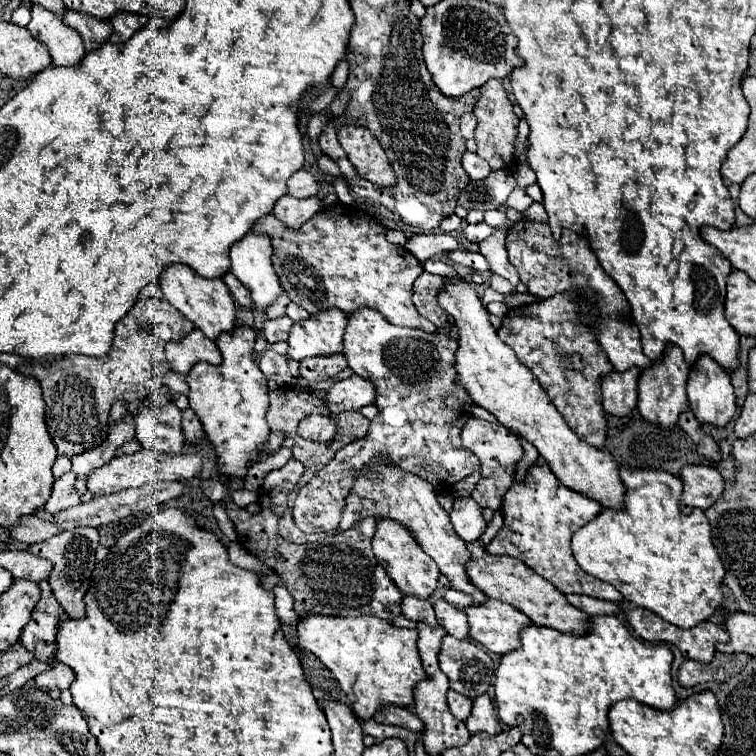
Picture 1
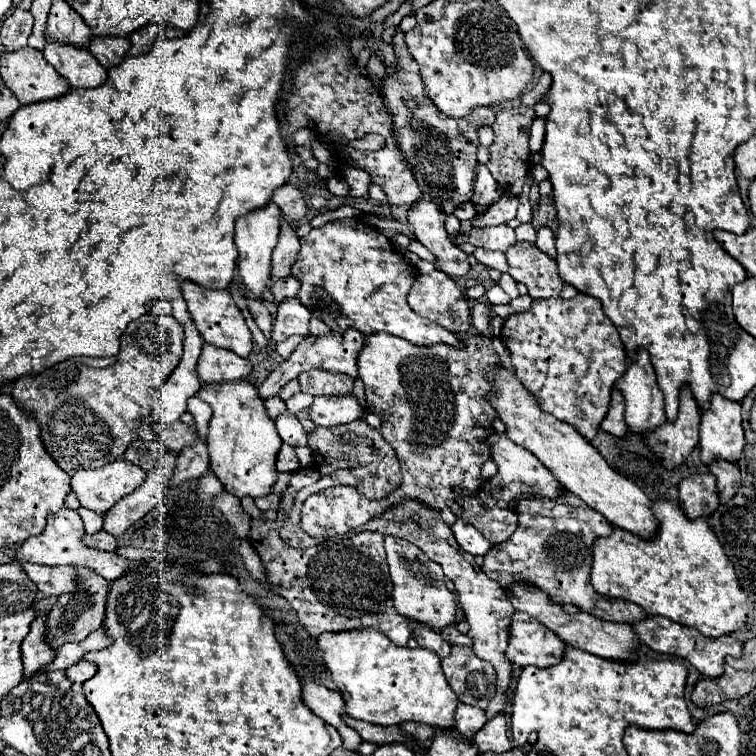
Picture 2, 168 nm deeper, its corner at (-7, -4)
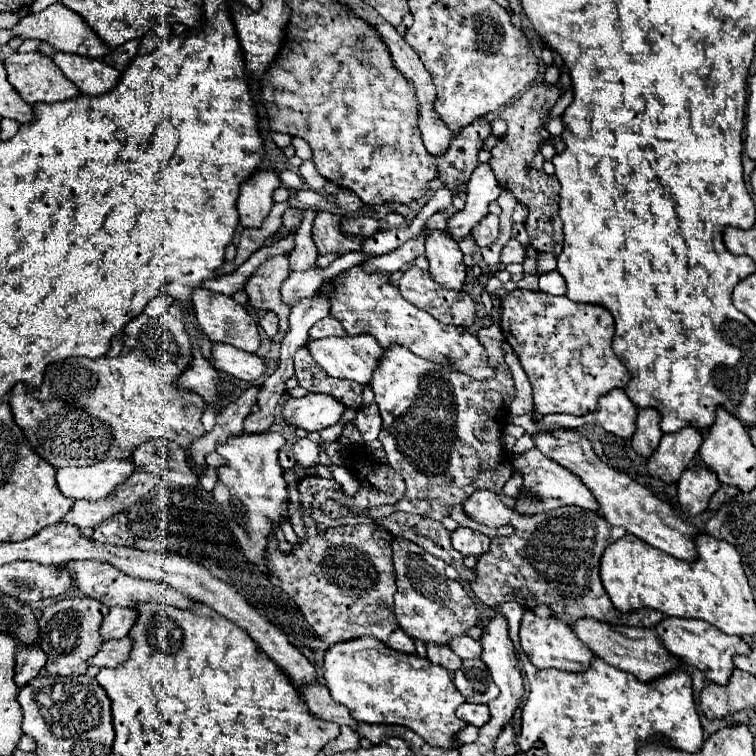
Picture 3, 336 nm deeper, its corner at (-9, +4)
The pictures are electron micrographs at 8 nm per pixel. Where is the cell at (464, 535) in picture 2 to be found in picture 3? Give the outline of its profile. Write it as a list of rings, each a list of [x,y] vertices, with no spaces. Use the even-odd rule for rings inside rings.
[[[459,526],[453,534],[451,534],[451,542],[453,542],[453,548],[457,548],[463,556],[481,556],[489,550],[489,538],[485,534],[479,534],[471,528],[463,528]]]

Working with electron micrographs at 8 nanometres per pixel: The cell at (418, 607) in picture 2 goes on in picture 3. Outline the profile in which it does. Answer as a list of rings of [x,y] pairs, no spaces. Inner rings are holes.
[[[395,538],[391,544],[393,566],[395,566],[395,606],[399,626],[415,640],[447,644],[455,636],[463,636],[469,626],[479,624],[479,612],[473,606],[473,600],[467,596],[463,586],[457,580],[445,576],[445,562],[429,554],[425,548],[415,546],[409,540]]]

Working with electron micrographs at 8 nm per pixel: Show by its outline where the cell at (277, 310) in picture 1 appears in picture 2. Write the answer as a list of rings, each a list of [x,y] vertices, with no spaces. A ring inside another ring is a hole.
[[[287,276],[287,278],[281,278],[273,284],[271,288],[273,296],[275,296],[275,304],[273,306],[279,306],[279,302],[283,298],[293,298],[297,292],[299,292],[299,280],[295,276]]]

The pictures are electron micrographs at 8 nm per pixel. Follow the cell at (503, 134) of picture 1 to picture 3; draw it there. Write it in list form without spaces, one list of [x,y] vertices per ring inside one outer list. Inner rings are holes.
[[[537,84],[537,86],[529,88],[521,98],[507,104],[499,114],[499,118],[505,120],[505,124],[507,124],[507,132],[497,140],[495,148],[491,150],[491,160],[489,160],[489,166],[493,168],[501,188],[511,190],[515,194],[515,198],[529,208],[525,228],[531,238],[531,244],[539,252],[551,252],[555,256],[563,248],[561,220],[557,214],[559,212],[559,182],[555,176],[549,176],[545,172],[535,172],[533,168],[527,170],[527,166],[531,166],[533,156],[541,146],[541,138],[539,138],[541,118],[553,108],[553,104],[557,102],[559,96],[561,96],[559,86]]]

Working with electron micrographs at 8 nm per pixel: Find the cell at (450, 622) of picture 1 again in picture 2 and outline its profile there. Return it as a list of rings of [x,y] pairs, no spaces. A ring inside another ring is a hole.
[[[453,626],[453,628],[445,628],[445,632],[441,632],[441,636],[443,636],[443,640],[447,642],[447,644],[461,644],[461,646],[471,646],[471,640],[469,640],[469,636],[463,636],[463,634],[459,634],[459,630]]]

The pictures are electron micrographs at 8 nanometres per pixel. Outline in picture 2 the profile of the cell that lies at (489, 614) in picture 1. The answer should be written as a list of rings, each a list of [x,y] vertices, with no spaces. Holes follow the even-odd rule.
[[[527,612],[513,614],[509,634],[511,638],[507,656],[517,668],[531,664],[537,668],[549,668],[553,664],[559,664],[563,658],[565,642]]]

